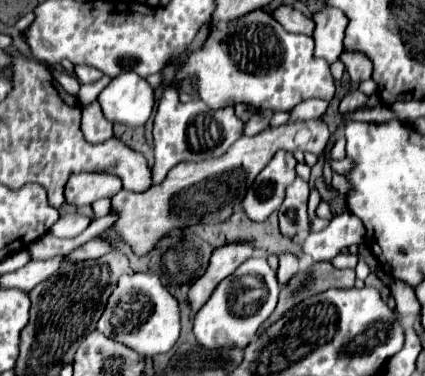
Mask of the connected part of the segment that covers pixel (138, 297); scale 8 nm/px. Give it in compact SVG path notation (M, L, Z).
M124 275L108 299L108 305L98 321L98 331L106 337L112 337L114 341L120 341L122 345L128 345L140 355L154 357L174 347L180 335L180 309L176 299L156 275Z

